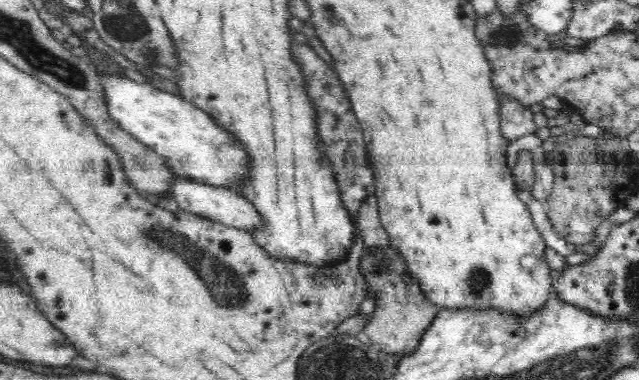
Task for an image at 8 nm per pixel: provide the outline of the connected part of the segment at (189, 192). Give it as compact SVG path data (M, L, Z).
M176 176L176 185L170 189L170 192L172 192L178 208L182 211L204 216L212 221L246 231L262 231L266 227L264 217L259 213L257 207L230 187L211 187L208 184L198 184L194 180L185 179L184 176Z

